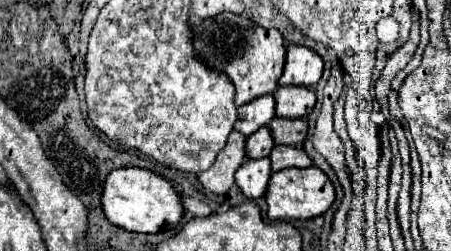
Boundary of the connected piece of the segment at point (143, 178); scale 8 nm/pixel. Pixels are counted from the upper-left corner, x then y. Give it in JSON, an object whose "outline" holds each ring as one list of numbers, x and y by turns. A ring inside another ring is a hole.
{"outline":[[116,168,106,176,104,192,102,192,102,210,106,218,128,230,128,232,158,232,164,228,172,228,182,218,182,202,172,184,144,168]]}

